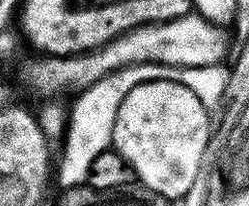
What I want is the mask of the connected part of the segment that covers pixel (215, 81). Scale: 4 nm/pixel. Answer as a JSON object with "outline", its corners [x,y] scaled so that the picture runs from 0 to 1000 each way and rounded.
{"outline":[[[530,306],[518,320],[474,330],[414,369],[398,393],[382,393],[361,422],[329,437],[309,485],[297,490],[293,519],[269,539],[269,631],[253,680],[261,718],[245,733],[245,796],[225,796],[237,830],[237,888],[253,908],[309,908],[321,888],[337,893],[365,840],[365,782],[382,762],[426,748],[442,728],[462,646],[462,568],[478,549],[478,510],[494,510],[494,471],[542,432],[542,413],[574,413],[606,393],[643,383],[683,383],[719,413],[751,413],[799,490],[831,529],[867,524],[888,495],[904,447],[904,393],[912,345],[900,320],[851,325],[687,325],[671,311],[631,306]]]}

